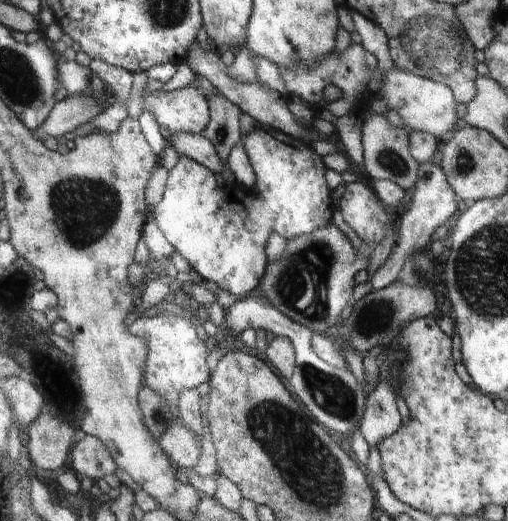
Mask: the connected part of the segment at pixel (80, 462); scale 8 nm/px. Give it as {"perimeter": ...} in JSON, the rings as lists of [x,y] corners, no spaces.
{"perimeter":[[[81,435],[71,447],[68,463],[79,477],[86,475],[92,480],[98,480],[104,475],[110,475],[117,469],[109,449],[96,436]]]}

